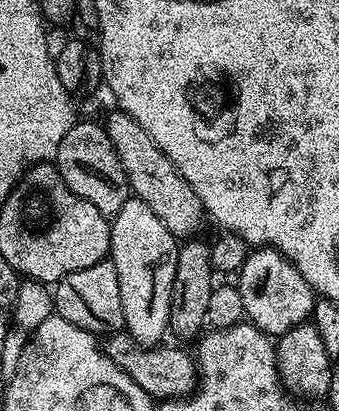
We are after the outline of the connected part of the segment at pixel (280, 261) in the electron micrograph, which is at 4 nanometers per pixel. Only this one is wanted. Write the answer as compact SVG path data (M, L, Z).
M267 246L249 251L238 273L238 287L245 317L273 338L279 338L286 334L286 330L305 323L311 317L312 308L318 299L310 282L302 278L297 268L276 248Z

